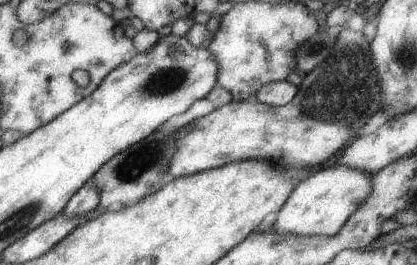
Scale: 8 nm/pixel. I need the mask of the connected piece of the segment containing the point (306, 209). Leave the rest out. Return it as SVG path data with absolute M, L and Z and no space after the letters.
M348 166L327 167L305 181L297 182L283 208L273 216L272 229L283 236L335 236L347 219L367 200L372 189L372 175Z

